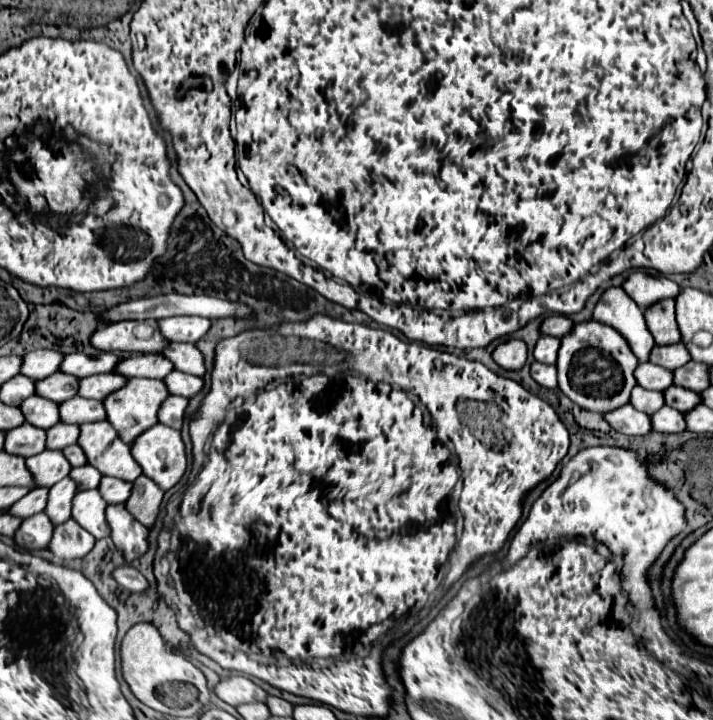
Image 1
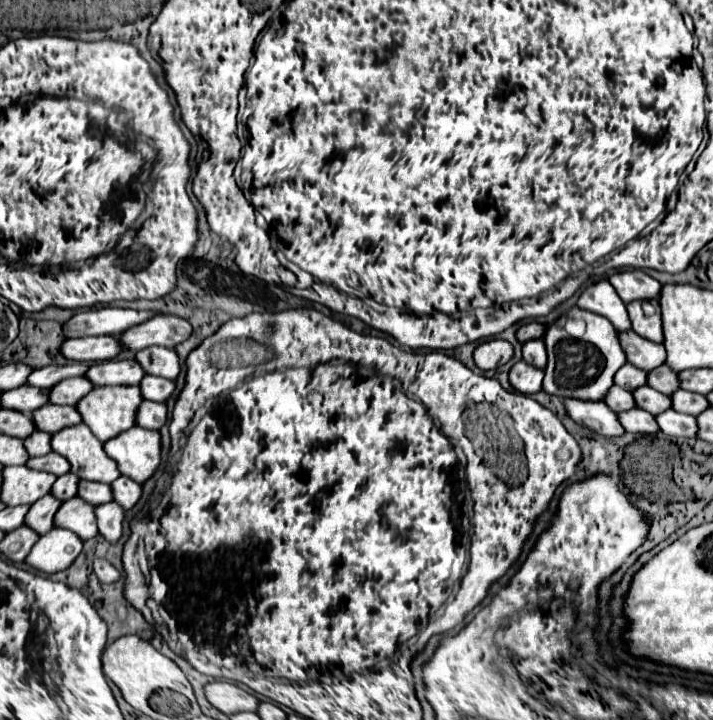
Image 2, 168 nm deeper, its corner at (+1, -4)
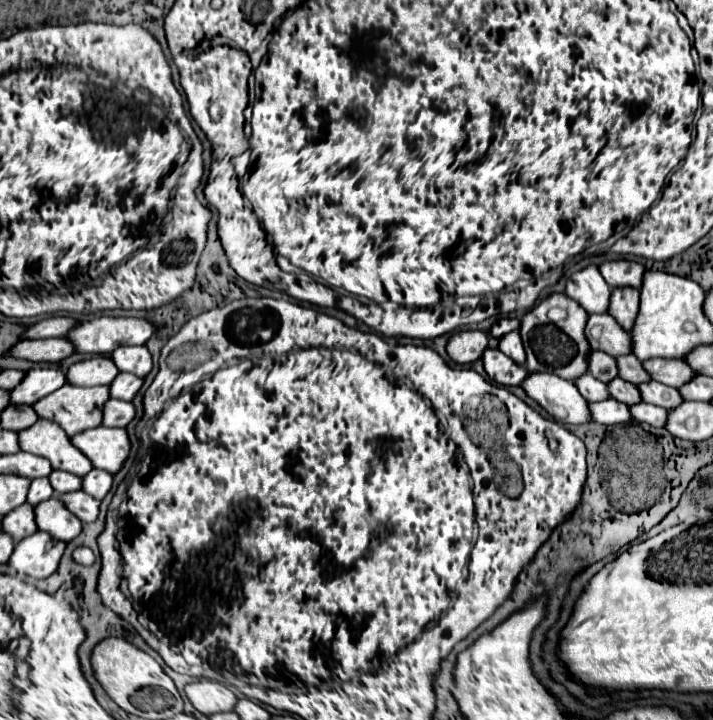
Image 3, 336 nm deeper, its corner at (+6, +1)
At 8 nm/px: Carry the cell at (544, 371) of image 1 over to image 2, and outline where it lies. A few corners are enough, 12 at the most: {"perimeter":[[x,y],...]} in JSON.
{"perimeter":[[518,361],[510,383],[524,395],[542,391],[544,371]]}

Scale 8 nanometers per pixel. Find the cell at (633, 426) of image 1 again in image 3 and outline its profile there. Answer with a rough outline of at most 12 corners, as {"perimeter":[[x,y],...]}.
{"perimeter":[[555,374],[521,388],[557,422],[591,420],[587,400]]}

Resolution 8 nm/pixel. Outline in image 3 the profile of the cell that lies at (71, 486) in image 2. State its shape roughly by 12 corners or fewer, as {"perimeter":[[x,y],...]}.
{"perimeter":[[47,478],[31,480],[29,498],[31,506],[51,498],[53,488]]}

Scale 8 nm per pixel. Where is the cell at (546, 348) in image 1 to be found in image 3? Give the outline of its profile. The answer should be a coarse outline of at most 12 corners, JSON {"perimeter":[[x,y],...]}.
{"perimeter":[[517,330],[499,338],[499,350],[513,362],[525,362]]}

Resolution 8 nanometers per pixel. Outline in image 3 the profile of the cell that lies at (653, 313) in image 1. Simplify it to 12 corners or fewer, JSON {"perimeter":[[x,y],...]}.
{"perimeter":[[613,288],[609,310],[631,330],[639,308],[637,288]]}

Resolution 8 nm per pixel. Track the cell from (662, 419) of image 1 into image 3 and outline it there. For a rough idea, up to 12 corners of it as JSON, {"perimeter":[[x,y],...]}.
{"perimeter":[[607,398],[591,402],[589,416],[605,426],[631,420],[629,406]]}

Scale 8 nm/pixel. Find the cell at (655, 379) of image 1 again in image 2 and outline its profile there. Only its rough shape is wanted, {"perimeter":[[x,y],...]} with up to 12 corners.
{"perimeter":[[626,365],[614,383],[626,391],[646,385],[646,371]]}

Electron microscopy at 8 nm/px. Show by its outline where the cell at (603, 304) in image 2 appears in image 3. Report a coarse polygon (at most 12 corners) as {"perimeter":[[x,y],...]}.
{"perimeter":[[597,266],[567,280],[565,294],[589,314],[603,314],[611,286]]}

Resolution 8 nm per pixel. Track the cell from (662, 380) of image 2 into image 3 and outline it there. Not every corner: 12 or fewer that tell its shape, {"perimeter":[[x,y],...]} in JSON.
{"perimeter":[[633,354],[617,356],[619,376],[631,384],[649,382]]}

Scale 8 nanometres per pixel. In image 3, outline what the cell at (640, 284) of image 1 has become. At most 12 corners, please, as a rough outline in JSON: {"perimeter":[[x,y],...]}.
{"perimeter":[[611,260],[599,266],[605,282],[641,288],[645,268],[631,260]]}

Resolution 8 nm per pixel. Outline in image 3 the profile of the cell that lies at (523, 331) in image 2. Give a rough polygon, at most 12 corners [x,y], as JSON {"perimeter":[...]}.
{"perimeter":[[501,318],[489,334],[501,338],[503,334],[517,330],[517,318]]}

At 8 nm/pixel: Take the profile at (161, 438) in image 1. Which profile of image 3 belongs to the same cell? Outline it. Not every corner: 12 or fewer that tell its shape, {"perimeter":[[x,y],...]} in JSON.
{"perimeter":[[125,428],[71,436],[93,468],[115,474],[129,454]]}

